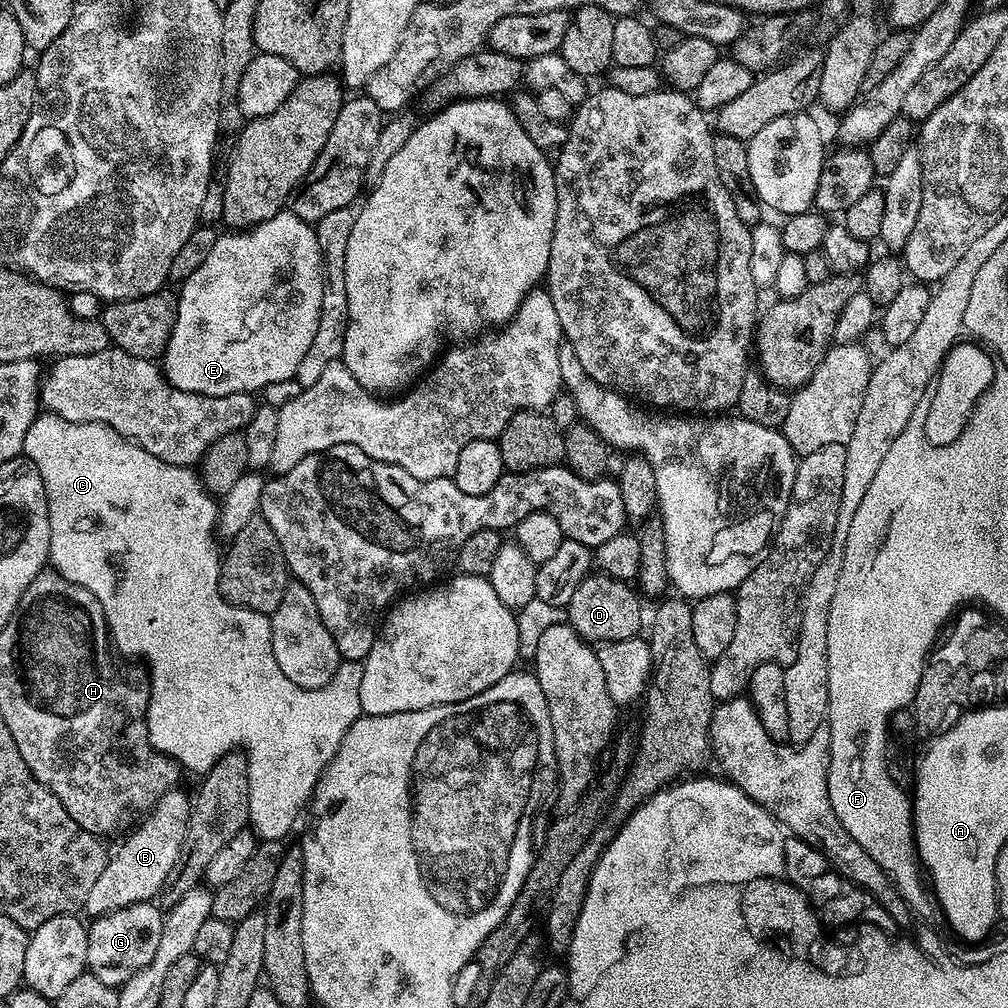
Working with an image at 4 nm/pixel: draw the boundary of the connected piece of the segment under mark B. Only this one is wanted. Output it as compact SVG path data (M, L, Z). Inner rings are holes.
M169 790L160 796L156 805L143 817L144 822L117 846L116 852L114 848L109 855L102 874L94 882L94 887L90 889L90 894L86 897L83 911L89 912L89 917L95 918L122 910L126 906L155 901L163 893L164 883L166 878L170 878L170 869L174 867L174 862L178 862L178 854L182 850L182 842L186 838L186 826L191 813L192 802L189 793Z

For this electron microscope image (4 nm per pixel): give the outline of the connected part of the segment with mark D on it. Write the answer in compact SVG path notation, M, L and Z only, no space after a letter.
M589 574L582 582L578 582L578 590L574 590L574 598L570 598L566 609L566 620L582 639L589 642L625 640L626 638L637 635L641 631L639 599L641 600L641 597L631 583L625 582L618 577Z

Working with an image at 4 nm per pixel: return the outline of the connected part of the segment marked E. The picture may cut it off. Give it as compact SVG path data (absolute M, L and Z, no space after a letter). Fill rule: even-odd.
M285 210L274 214L274 218L270 218L266 222L255 224L253 228L232 230L227 234L229 236L217 235L214 246L211 247L210 254L206 255L206 260L202 262L202 266L198 267L198 270L195 270L179 285L174 330L170 334L170 342L164 348L162 357L164 379L178 390L190 394L202 394L203 396L221 396L222 394L238 394L239 392L256 394L266 386L270 386L270 382L291 380L295 377L298 365L302 363L302 357L305 356L306 350L310 350L310 342L314 342L314 334L318 330L318 318L322 310L324 259L318 246L315 227L309 221L295 216L291 210Z

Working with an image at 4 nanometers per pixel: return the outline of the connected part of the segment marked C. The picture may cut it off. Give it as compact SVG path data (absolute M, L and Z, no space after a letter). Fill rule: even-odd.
M51 414L37 415L36 421L26 430L24 439L23 455L34 466L38 466L38 474L42 474L42 482L46 490L48 499L48 517L50 518L50 550L48 558L51 567L60 575L68 577L70 582L83 584L86 590L94 594L94 598L100 600L100 605L104 611L104 617L108 623L108 634L110 643L121 657L124 656L145 656L148 664L152 667L150 672L150 683L148 685L148 740L152 743L153 749L157 753L166 752L170 754L173 761L177 760L182 748L176 748L178 740L178 696L186 696L186 702L194 700L200 704L204 698L214 698L214 690L218 690L218 696L232 690L248 692L248 700L254 700L256 708L256 718L252 720L252 726L248 728L248 742L242 749L248 758L248 781L250 782L250 810L248 819L250 828L261 841L285 839L284 835L292 828L292 823L296 820L296 815L300 811L309 807L310 801L315 793L316 784L320 781L320 776L324 773L329 762L334 758L346 730L362 715L360 710L360 687L362 686L363 663L354 660L344 660L338 666L334 678L325 688L318 690L306 690L302 686L294 686L282 670L278 670L276 659L272 653L272 642L270 639L270 620L265 613L246 610L245 608L235 608L222 598L220 593L220 562L222 559L222 548L216 545L218 539L217 513L218 504L211 492L204 489L204 483L200 481L199 475L191 467L183 468L176 463L162 462L162 458L154 458L142 446L138 446L133 440L128 440L122 434L118 434L110 426L105 424L71 424L62 418Z

